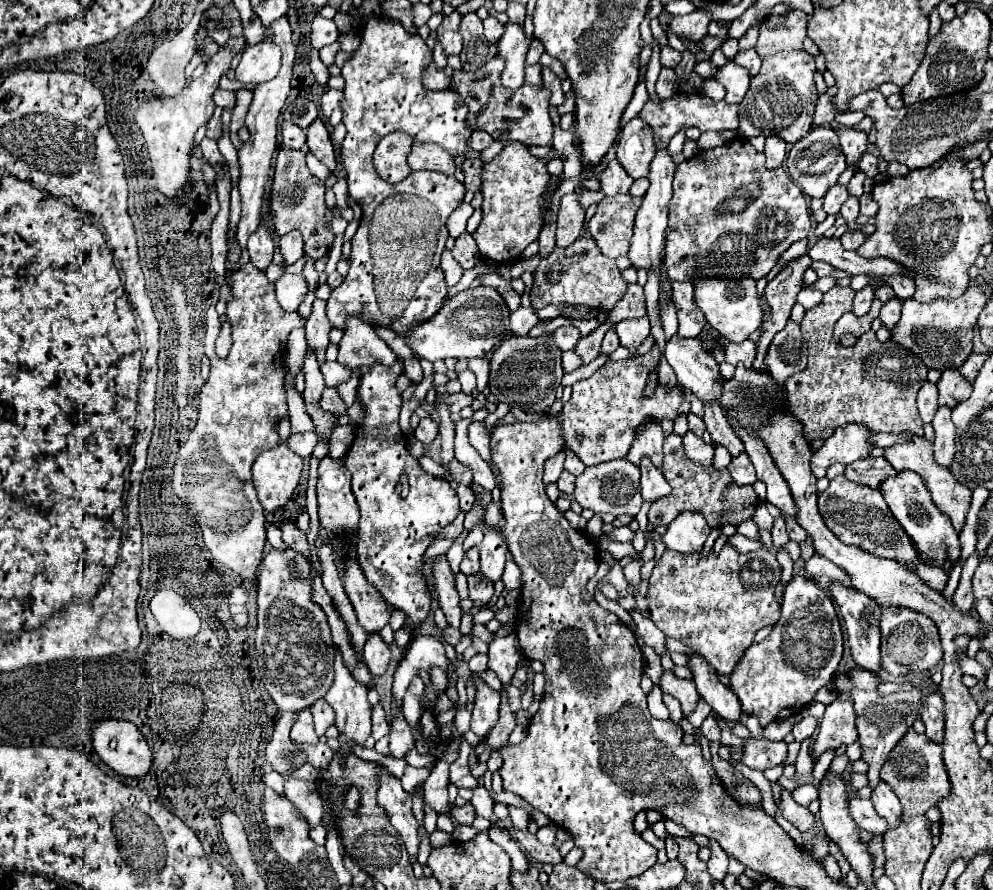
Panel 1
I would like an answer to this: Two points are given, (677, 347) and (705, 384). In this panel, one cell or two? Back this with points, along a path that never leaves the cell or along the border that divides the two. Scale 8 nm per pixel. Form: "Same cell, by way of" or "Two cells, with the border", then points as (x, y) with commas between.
Same cell, by way of (690, 364)

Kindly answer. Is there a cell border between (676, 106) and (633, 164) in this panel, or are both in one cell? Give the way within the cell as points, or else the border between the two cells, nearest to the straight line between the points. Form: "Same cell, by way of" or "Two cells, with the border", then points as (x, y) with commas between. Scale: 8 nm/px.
Two cells, with the border (638, 116), (646, 124), (649, 124), (649, 127), (652, 127), (655, 147)

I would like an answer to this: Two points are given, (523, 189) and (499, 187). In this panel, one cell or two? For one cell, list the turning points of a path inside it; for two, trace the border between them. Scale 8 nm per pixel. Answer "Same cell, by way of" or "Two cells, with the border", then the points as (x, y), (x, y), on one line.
Same cell, by way of (511, 190)

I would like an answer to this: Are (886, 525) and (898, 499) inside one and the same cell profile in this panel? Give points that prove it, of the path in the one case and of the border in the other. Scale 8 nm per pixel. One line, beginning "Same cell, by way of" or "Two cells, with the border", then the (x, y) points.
Two cells, with the border (879, 489), (895, 519), (900, 522), (901, 527), (908, 533), (909, 539), (913, 542), (913, 547), (921, 555), (921, 559), (925, 559), (926, 562)

